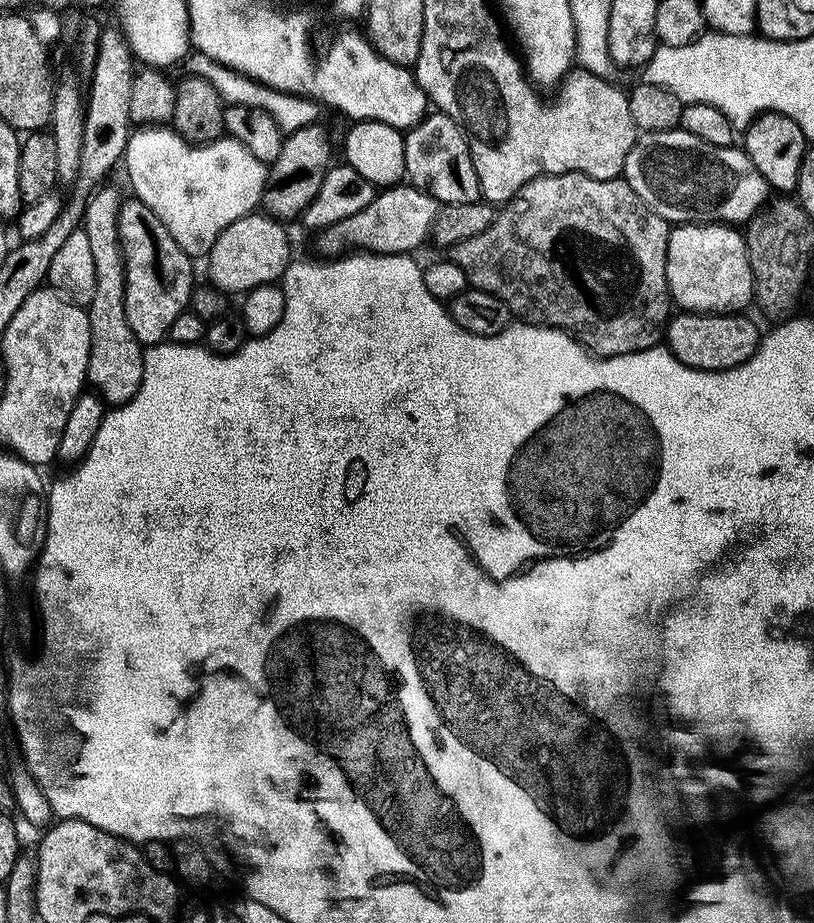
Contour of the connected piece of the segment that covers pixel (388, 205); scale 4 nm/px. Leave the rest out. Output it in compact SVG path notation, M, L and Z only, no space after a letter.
M413 186L404 187L381 191L366 210L321 231L318 238L321 250L328 255L325 257L340 258L353 250L377 256L406 256L416 254L424 243L429 243L433 239L442 205L425 191Z

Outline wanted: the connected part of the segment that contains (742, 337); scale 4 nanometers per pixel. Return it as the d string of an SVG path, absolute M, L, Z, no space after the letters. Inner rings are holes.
M681 311L669 319L666 329L666 347L686 366L699 372L725 372L734 370L760 349L762 332L756 329L752 320L747 320L744 314L729 314L718 316L715 314L697 314Z

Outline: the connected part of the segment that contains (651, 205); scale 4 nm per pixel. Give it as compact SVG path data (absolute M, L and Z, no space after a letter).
M683 130L654 134L645 132L637 139L634 150L630 150L630 158L626 158L626 170L623 179L642 198L644 205L657 217L668 223L668 226L686 224L727 224L729 226L746 226L756 217L759 209L765 207L770 200L770 189L766 178L758 174L754 162L750 162L743 147L719 148L710 146L694 134Z

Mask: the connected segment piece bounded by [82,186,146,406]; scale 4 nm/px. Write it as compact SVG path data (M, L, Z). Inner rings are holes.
M105 186L92 197L88 204L88 212L84 215L82 230L90 238L90 247L94 254L94 263L98 269L98 291L94 294L94 302L87 305L86 311L90 318L92 331L92 349L90 350L90 366L88 367L88 384L96 395L102 397L105 404L119 406L129 404L142 390L144 381L145 347L134 338L134 330L130 330L130 322L126 318L126 290L128 289L128 275L124 265L124 248L120 245L120 208L126 203L123 196L113 186Z

